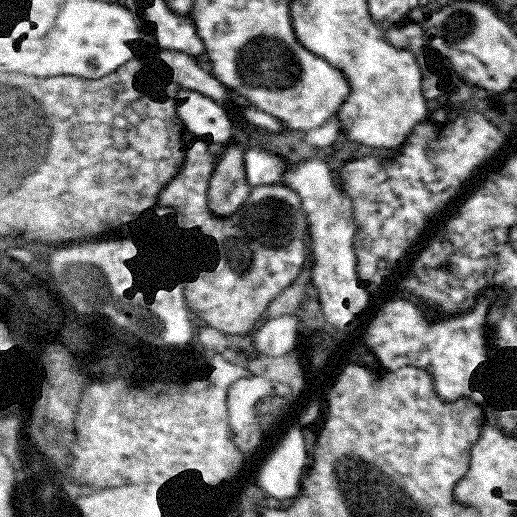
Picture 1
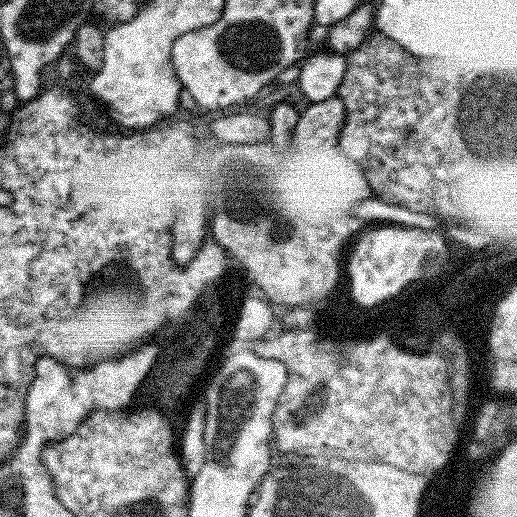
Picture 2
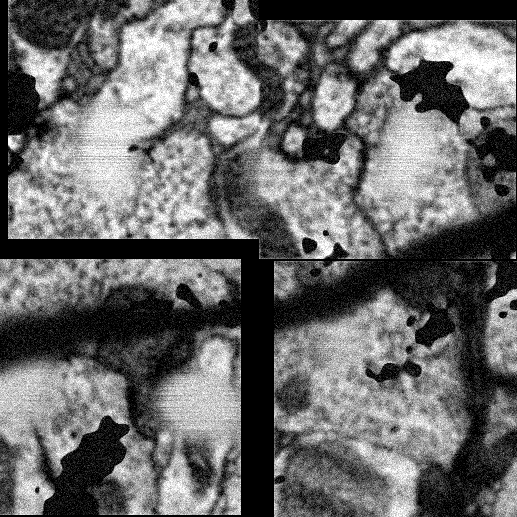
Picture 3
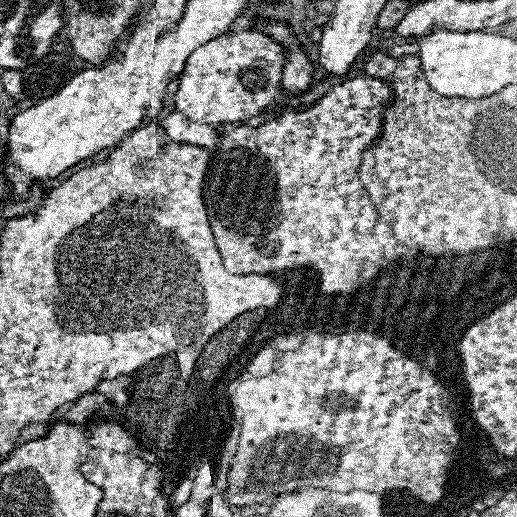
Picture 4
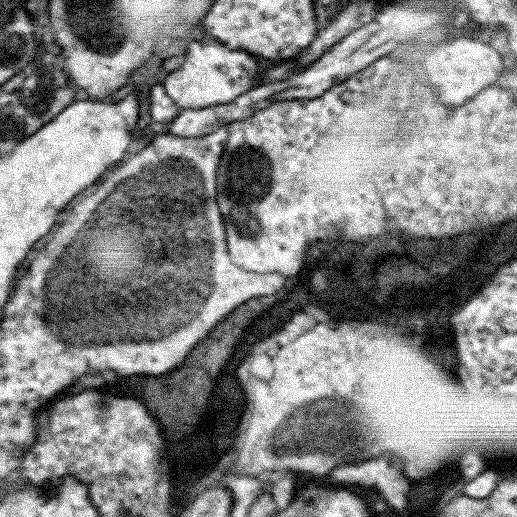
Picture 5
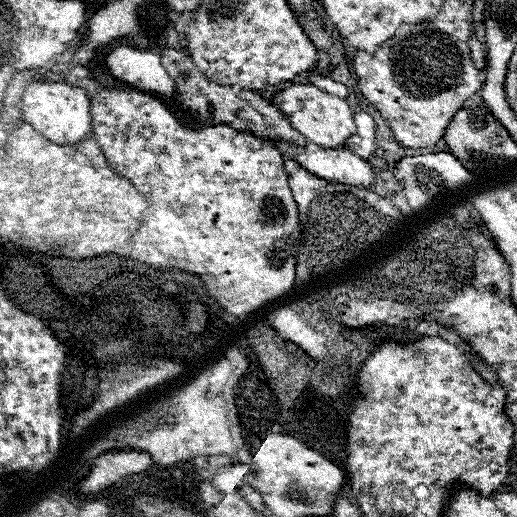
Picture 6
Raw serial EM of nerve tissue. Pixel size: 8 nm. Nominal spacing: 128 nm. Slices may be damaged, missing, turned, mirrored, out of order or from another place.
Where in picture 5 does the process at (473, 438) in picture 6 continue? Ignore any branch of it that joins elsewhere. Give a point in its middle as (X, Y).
(112, 445)

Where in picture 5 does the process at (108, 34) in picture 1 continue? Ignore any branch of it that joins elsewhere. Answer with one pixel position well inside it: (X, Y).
(456, 70)

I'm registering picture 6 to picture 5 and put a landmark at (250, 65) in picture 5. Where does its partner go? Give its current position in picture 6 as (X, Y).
(260, 92)

